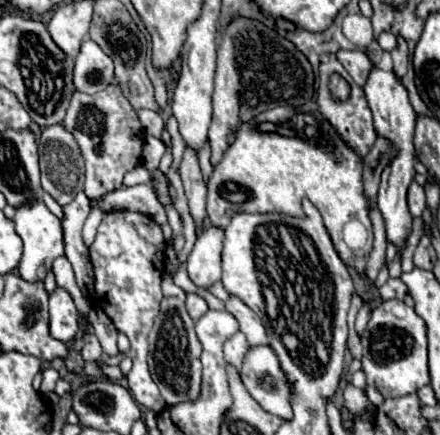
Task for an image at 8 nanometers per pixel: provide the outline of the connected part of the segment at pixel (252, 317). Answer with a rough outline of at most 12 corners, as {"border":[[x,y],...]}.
{"border":[[229,294],[227,312],[237,318],[251,346],[269,344],[261,318]]}

